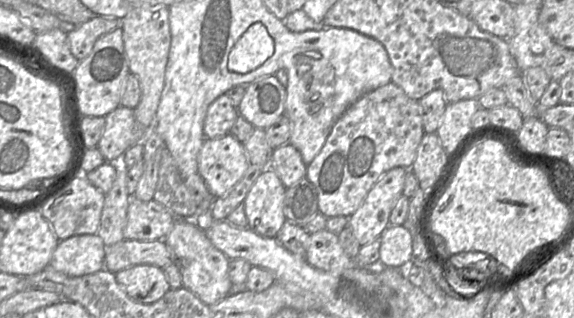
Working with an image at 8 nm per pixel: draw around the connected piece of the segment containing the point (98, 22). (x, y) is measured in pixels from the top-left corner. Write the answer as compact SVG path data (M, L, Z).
M94 16L89 21L74 28L67 28L68 45L71 53L79 61L91 52L97 39L120 27L119 18Z

